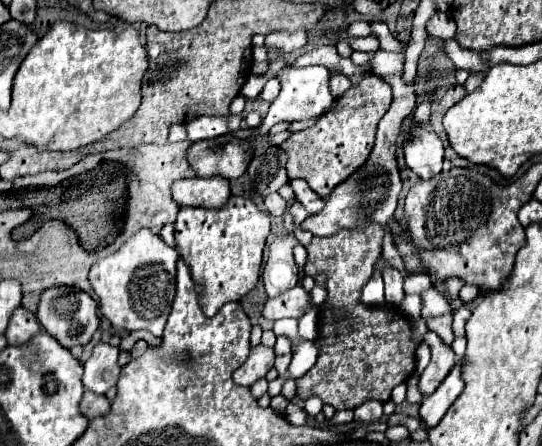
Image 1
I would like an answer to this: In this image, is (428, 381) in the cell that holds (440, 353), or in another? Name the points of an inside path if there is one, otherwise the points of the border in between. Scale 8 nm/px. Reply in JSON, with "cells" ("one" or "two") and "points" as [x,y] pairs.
{"cells":"one","points":[[440,374]]}

